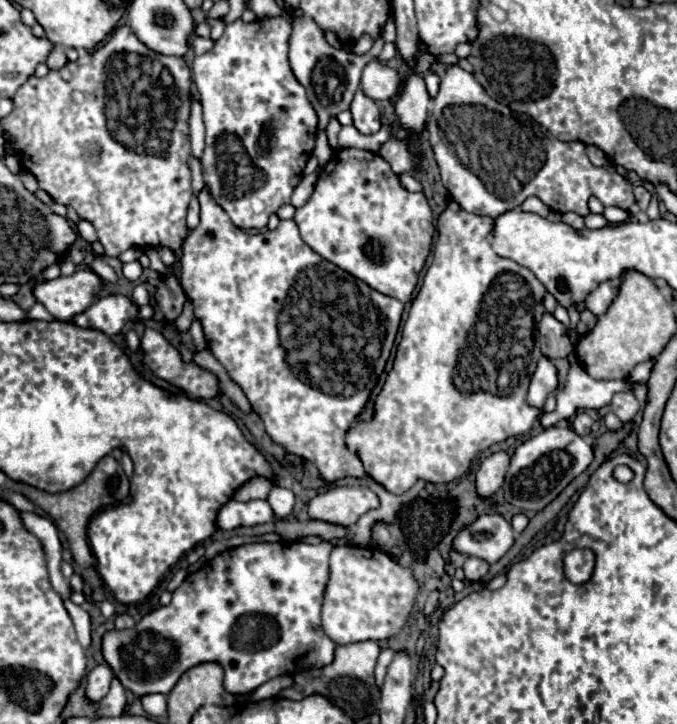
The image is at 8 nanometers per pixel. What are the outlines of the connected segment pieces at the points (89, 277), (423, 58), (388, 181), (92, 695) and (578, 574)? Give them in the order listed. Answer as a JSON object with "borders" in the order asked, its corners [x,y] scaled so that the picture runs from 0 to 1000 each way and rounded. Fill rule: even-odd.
{"borders":[[[[114,373],[105,381],[52,390],[49,409],[84,442],[99,445],[111,434],[129,428],[137,417],[140,401],[149,398],[149,384],[134,373]]],[[[622,64],[616,91],[610,94],[607,105],[598,110],[598,119],[592,130],[586,133],[583,141],[583,155],[589,160],[589,169],[595,177],[601,177],[607,185],[619,185],[628,166],[631,166],[631,146],[634,146],[634,133],[628,124],[628,110],[625,102],[628,97],[637,94],[637,86],[643,80]]],[[[507,204],[492,213],[495,215],[486,221],[486,227],[474,232],[459,276],[448,287],[439,287],[436,307],[442,312],[445,329],[480,359],[542,390],[551,401],[586,412],[598,420],[607,414],[643,323],[634,279],[628,268],[598,262],[589,251],[589,243],[575,232],[575,224],[560,213],[527,204]]],[[[155,917],[140,920],[140,923],[129,931],[126,961],[129,961],[134,970],[146,970],[146,967],[161,956],[164,939],[167,939],[167,931],[164,931],[161,920],[155,920]]],[[[849,757],[846,762],[840,762],[835,768],[832,785],[835,785],[835,796],[840,804],[864,807],[876,793],[879,765],[873,760],[864,760],[864,757]]]]}

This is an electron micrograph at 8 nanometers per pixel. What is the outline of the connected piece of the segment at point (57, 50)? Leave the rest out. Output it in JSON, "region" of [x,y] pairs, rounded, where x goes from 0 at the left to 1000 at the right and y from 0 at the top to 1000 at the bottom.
{"region":[[[81,61],[81,64],[78,64],[78,69],[72,72],[72,77],[69,77],[69,86],[66,86],[66,88],[72,91],[72,97],[87,97],[87,94],[93,94],[93,91],[99,88],[99,77],[96,77],[93,64]]]}

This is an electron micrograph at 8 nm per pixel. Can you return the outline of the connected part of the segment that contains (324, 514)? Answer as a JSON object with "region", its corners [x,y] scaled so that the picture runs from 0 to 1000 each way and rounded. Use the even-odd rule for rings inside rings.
{"region":[[[507,671],[486,674],[483,680],[465,685],[456,693],[456,713],[462,718],[477,718],[516,729],[551,702],[560,702],[560,688],[545,674]]]}

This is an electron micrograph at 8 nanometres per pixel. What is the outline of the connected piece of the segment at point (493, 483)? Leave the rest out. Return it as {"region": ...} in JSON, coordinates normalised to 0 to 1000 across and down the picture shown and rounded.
{"region":[[[737,622],[737,624],[722,627],[705,649],[705,663],[702,663],[705,685],[725,688],[743,671],[749,646],[752,646],[752,627],[749,624]]]}

